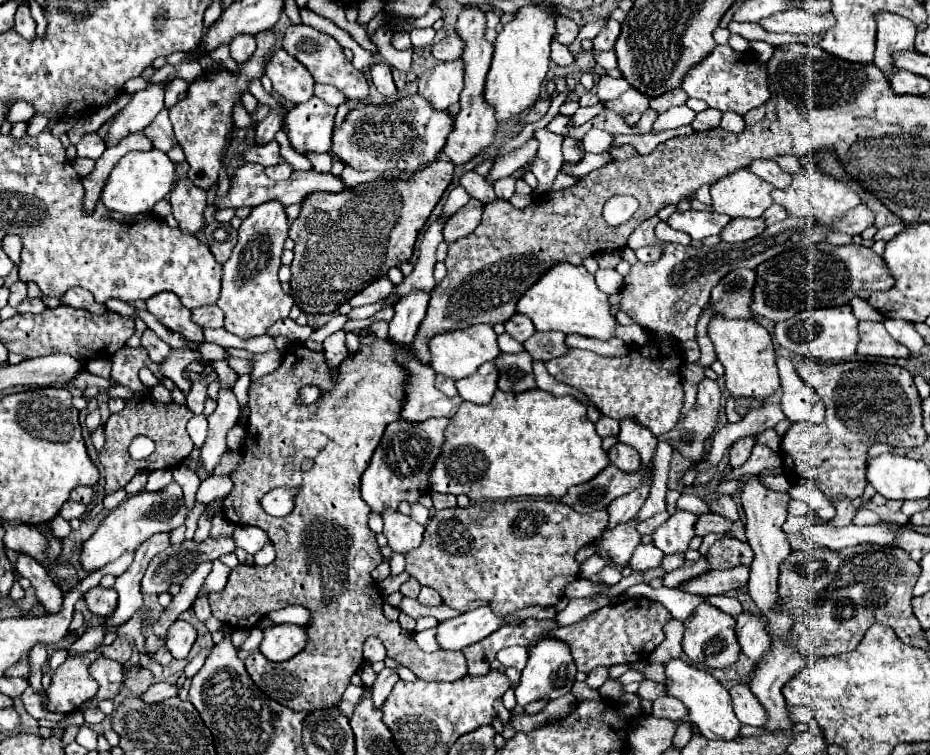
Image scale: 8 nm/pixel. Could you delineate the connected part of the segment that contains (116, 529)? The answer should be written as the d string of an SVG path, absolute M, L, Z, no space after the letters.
M176 481L168 483L160 491L140 491L136 495L130 495L120 507L116 507L102 519L96 533L88 541L84 541L84 551L82 551L84 571L92 573L96 569L102 569L106 563L118 559L124 551L138 549L140 543L144 539L152 537L154 533L172 531L172 529L184 525L186 513L188 513L188 509L184 503L184 495Z

